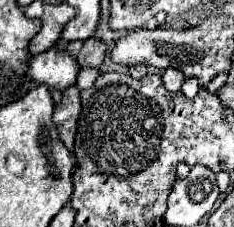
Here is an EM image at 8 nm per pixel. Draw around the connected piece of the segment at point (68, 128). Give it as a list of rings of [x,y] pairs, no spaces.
[[[69,87],[63,91],[63,99],[61,103],[55,107],[53,113],[53,123],[61,135],[63,145],[71,151],[73,149],[73,139],[75,139],[75,131],[77,131],[77,115],[81,111],[81,101],[79,101],[79,89]]]

